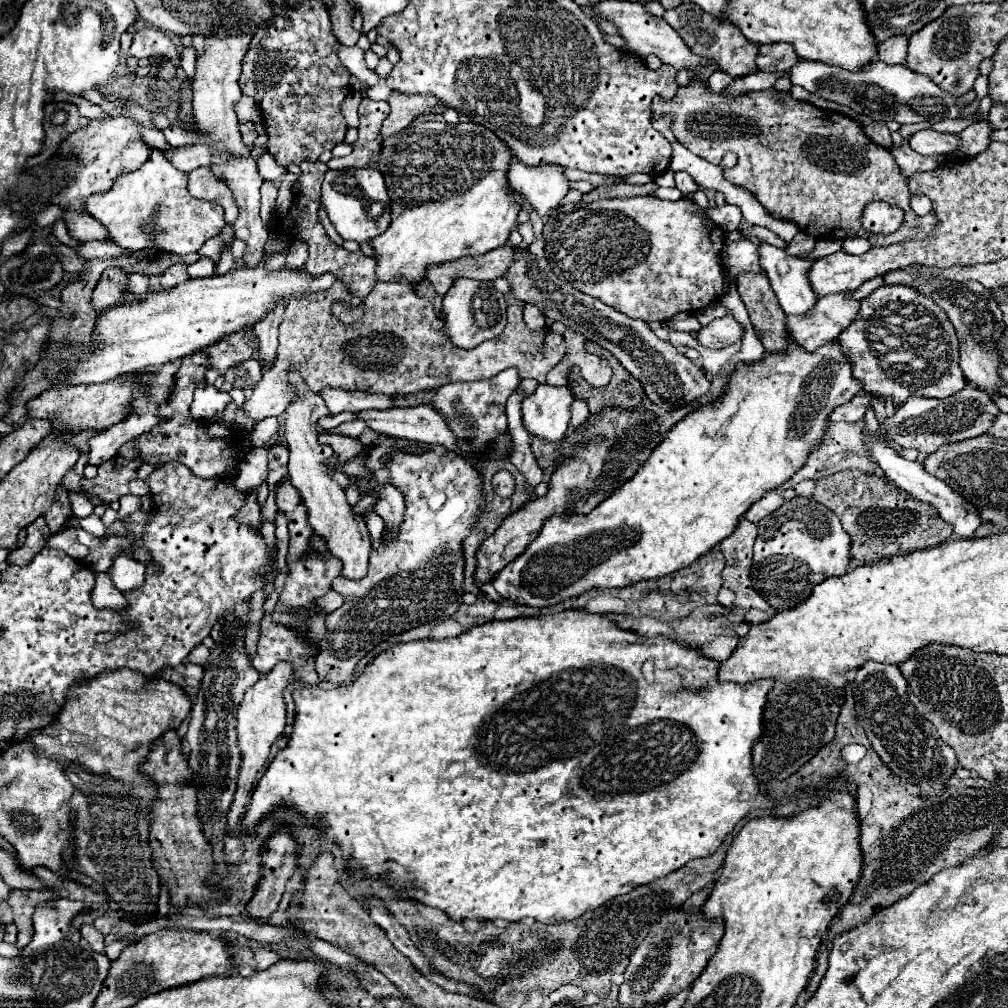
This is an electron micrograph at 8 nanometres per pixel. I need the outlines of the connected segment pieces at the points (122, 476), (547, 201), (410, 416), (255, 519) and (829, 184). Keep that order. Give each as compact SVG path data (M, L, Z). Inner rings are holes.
M111 458L105 464L99 466L99 474L95 478L83 478L81 488L87 494L99 496L103 502L111 504L113 500L119 500L121 496L129 494L127 482L135 478L135 470L141 466L141 460L125 460L125 458Z
M513 162L509 168L509 184L539 212L539 216L559 206L561 198L569 192L569 180L557 164L527 166Z
M421 404L415 408L391 408L389 412L361 412L359 418L363 418L371 430L381 434L425 444L441 444L455 452L461 450L459 440L449 428L447 420L431 404Z
M249 492L247 506L243 506L243 508L239 510L239 520L243 520L243 524L255 524L255 528L259 528L261 508L259 508L259 504L257 504L255 492Z
M693 80L687 86L679 86L677 94L671 100L663 100L657 96L653 100L653 118L661 118L669 114L673 118L671 132L675 138L689 148L699 158L705 158L711 164L721 164L727 152L737 156L737 164L733 168L725 168L723 176L745 190L749 190L767 212L775 218L789 220L799 226L801 232L815 236L815 240L845 240L851 236L865 236L871 246L891 246L903 240L925 240L931 236L933 228L937 226L935 212L925 216L917 216L909 206L909 186L907 176L903 176L901 168L897 166L891 150L875 144L863 132L863 126L839 112L821 110L809 102L799 102L789 96L789 92L749 92L739 96L729 96L725 92L711 92L707 82ZM883 200L887 204L899 206L905 212L905 220L893 236L871 236L859 224L859 214L867 202Z

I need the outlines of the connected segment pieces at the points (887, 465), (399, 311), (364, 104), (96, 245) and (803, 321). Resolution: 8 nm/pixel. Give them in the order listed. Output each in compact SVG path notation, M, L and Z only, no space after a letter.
M867 408L865 416L863 416L863 440L867 444L867 448L871 450L871 458L881 466L881 470L885 472L885 478L891 480L895 486L903 488L905 492L909 492L911 496L927 502L927 504L933 504L939 514L943 516L943 520L951 522L953 524L953 532L961 538L971 538L977 530L977 526L981 524L979 516L975 516L975 508L971 508L971 504L967 504L963 500L963 496L959 496L957 492L953 492L951 488L947 488L947 484L943 484L943 480L937 480L935 476L927 474L923 470L923 466L919 462L909 462L905 460L903 456L897 454L897 450L893 450L885 440L883 440L883 434L879 430L879 420L875 416L875 410L873 408Z
M339 282L339 284L335 284L335 288L329 288L329 292L321 292L319 296L311 296L311 300L291 300L291 302L287 304L285 314L283 314L283 322L281 322L281 326L279 326L277 362L275 362L275 366L273 366L271 370L263 372L261 382L253 388L253 396L251 396L251 398L245 402L245 406L243 406L245 412L249 414L249 418L251 418L253 422L257 422L257 420L261 420L261 418L265 418L265 416L279 416L279 414L283 414L283 410L287 408L287 404L291 404L293 394L297 396L297 392L293 390L293 384L289 384L289 380L287 380L287 376L289 376L289 372L291 372L293 368L295 368L295 370L299 372L299 376L303 378L305 386L307 386L311 392L315 392L315 394L321 394L325 388L341 388L341 390L347 390L347 392L373 392L373 394L399 396L399 394L415 394L415 392L433 390L433 388L437 390L437 388L441 388L441 386L445 386L445 384L449 384L449 382L459 382L459 380L463 380L463 382L485 380L485 378L491 378L491 376L495 376L497 372L501 372L501 370L505 370L505 368L511 368L511 366L515 366L515 368L519 370L519 376L521 376L521 378L533 378L533 380L537 380L539 384L545 384L547 372L549 372L549 370L563 358L563 354L565 354L563 336L553 334L549 328L543 328L541 332L529 332L527 326L525 326L525 322L523 322L523 310L521 310L519 306L509 306L509 320L507 320L507 326L505 326L505 330L503 330L495 340L487 340L487 342L479 344L479 348L473 348L473 350L461 350L461 348L455 348L451 342L447 342L447 336L443 336L443 334L439 332L441 324L439 324L439 316L437 316L433 304L431 304L427 298L423 298L423 296L419 296L419 294L415 294L415 292L411 292L411 288L407 288L407 286L399 284L399 282L377 282L377 284L375 284L375 288L371 290L371 294L369 294L365 300L361 300L361 302L365 304L365 316L363 316L361 322L351 324L351 326L341 324L341 322L335 322L335 318L331 318L331 304L333 304L335 300L347 300L347 302L355 304L355 298L357 298L357 296L355 296L353 292L349 292L349 288L347 288L343 282Z
M363 98L359 106L359 138L353 144L353 152L345 158L331 158L327 162L329 168L333 170L343 170L343 168L367 168L371 162L373 154L381 152L381 136L379 128L381 122L389 116L389 104L387 102L377 102L371 98Z
M85 242L85 244L79 246L77 250L79 250L79 254L87 256L87 260L93 260L93 258L131 258L133 254L137 254L137 252L133 252L133 250L125 250L125 248L117 246L115 242Z
M841 294L823 296L817 300L811 316L787 316L789 336L807 352L815 352L821 344L827 344L839 336L839 332L855 318L859 302Z

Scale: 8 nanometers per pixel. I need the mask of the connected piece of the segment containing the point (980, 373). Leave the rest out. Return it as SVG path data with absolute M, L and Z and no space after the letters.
M917 280L913 284L915 290L923 296L931 296L943 306L949 320L957 328L959 336L959 350L961 350L961 370L969 384L985 390L991 396L1001 396L1003 380L999 376L999 368L1005 364L999 352L999 342L1005 334L1005 322L1003 314L991 294L991 290L983 288L979 282L967 282L967 284L955 284L951 280Z

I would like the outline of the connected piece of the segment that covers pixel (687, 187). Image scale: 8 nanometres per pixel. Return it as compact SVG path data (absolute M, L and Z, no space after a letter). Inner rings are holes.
M675 172L675 186L683 192L683 196L699 190L699 186L693 182L693 178L687 172Z

